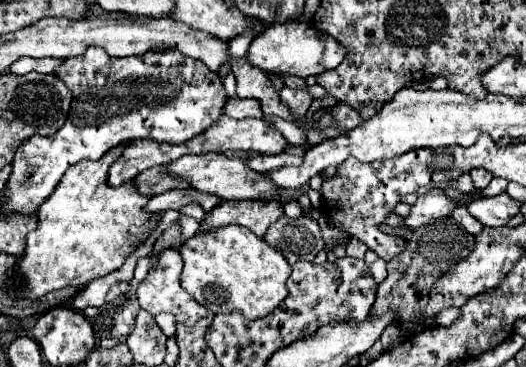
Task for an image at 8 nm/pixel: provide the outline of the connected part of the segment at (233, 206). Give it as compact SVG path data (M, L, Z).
M250 199L250 201L222 201L216 205L200 225L198 233L212 231L224 225L242 225L248 227L256 237L264 237L268 227L284 217L284 209L280 201L266 199Z

